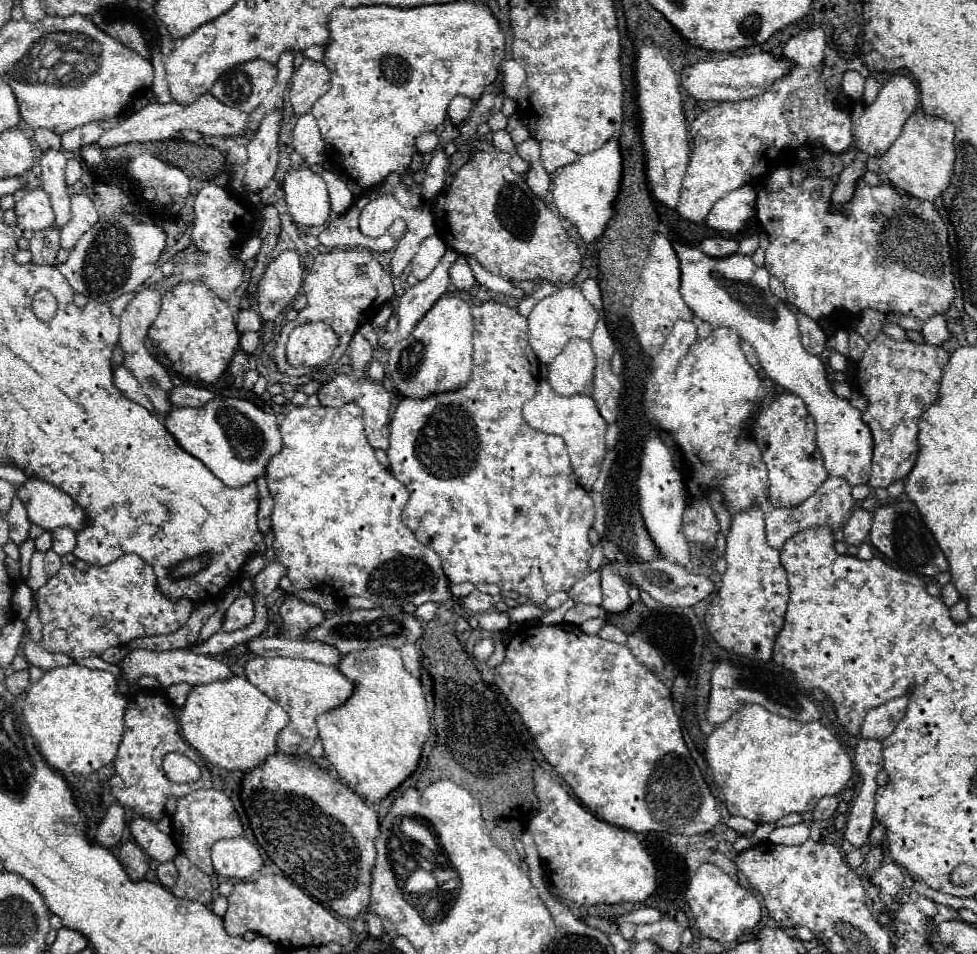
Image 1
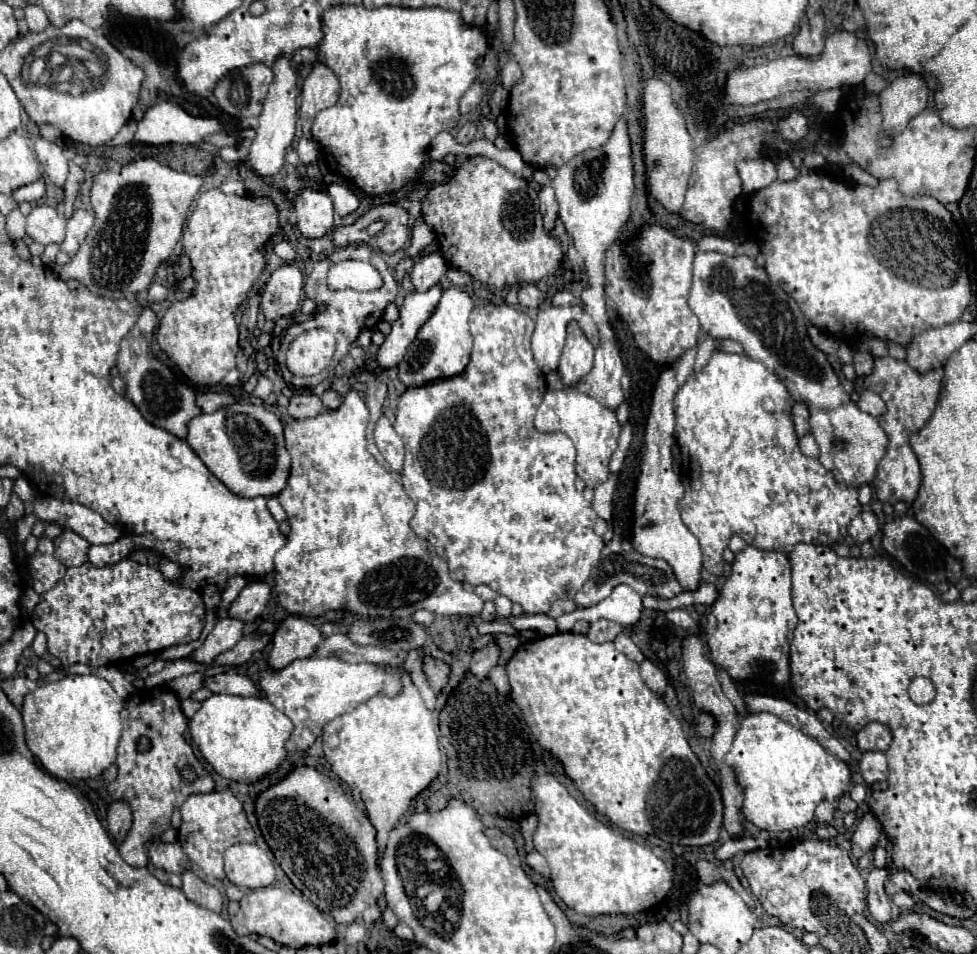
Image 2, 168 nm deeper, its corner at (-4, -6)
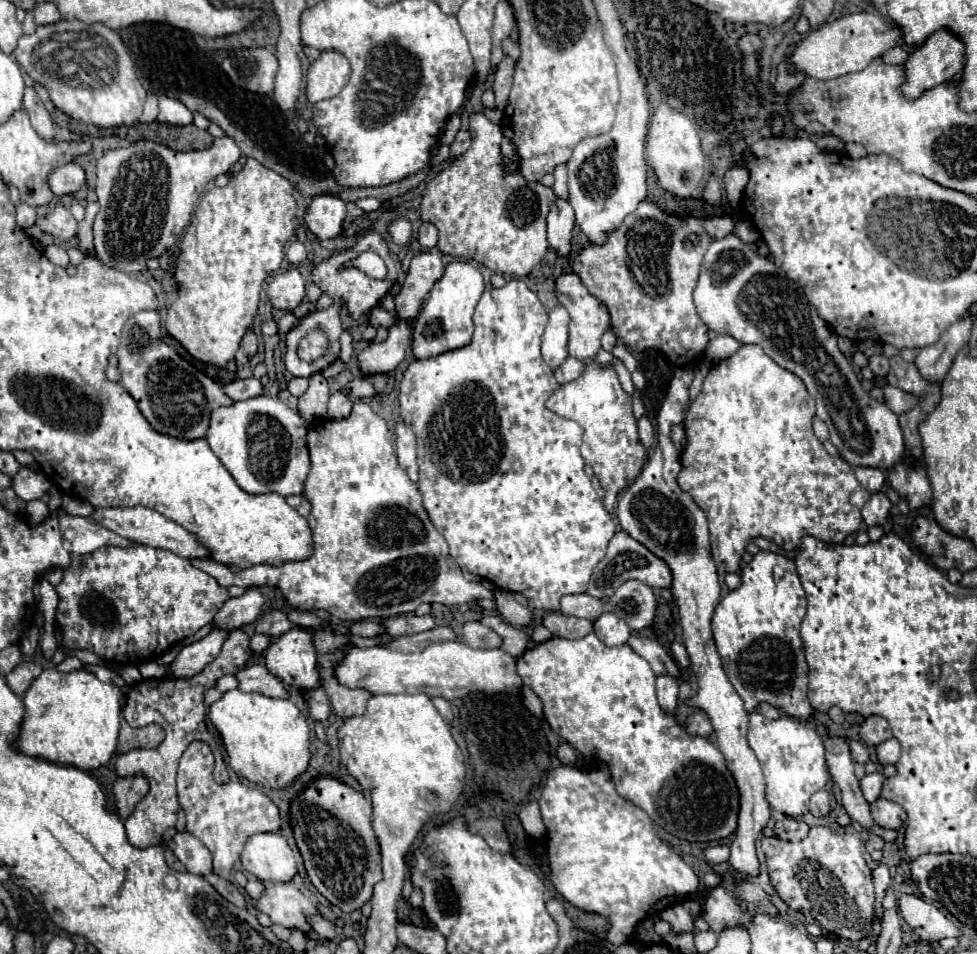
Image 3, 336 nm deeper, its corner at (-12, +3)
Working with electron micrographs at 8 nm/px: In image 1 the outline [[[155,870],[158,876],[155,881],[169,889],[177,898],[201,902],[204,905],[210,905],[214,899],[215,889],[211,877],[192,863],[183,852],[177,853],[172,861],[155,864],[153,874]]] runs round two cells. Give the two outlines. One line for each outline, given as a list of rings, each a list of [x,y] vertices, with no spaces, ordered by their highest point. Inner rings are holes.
[[[183,852],[177,853],[172,862],[177,869],[178,877],[175,886],[169,889],[170,893],[177,898],[210,905],[215,896],[211,877],[192,863]]]
[[[166,861],[155,864],[153,868],[153,874],[156,870],[155,881],[159,883],[159,885],[163,886],[164,888],[171,889],[175,886],[177,882],[177,869],[172,861]]]

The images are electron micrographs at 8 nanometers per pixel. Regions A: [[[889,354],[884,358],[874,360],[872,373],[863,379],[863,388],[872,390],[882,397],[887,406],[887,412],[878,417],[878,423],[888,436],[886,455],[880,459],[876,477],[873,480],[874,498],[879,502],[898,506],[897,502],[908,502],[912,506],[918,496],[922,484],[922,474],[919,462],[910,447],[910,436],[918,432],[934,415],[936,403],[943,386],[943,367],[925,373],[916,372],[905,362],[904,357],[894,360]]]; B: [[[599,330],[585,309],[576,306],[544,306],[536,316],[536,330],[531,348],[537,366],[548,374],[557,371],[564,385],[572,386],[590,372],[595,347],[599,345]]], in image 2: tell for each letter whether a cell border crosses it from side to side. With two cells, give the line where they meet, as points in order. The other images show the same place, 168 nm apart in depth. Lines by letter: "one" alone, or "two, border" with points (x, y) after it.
A: one
B: two, border (594, 347), (578, 324), (572, 320), (566, 326), (566, 337), (557, 370)

